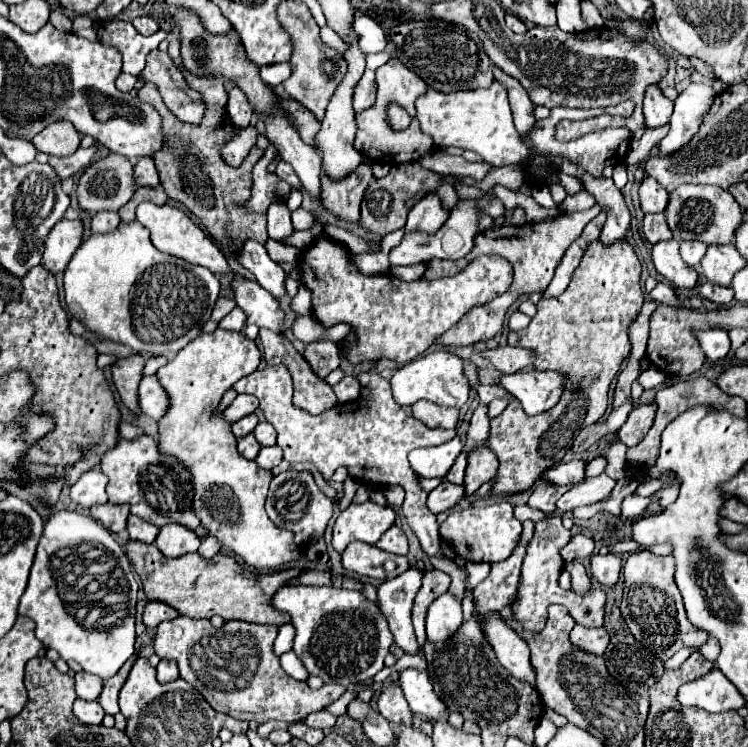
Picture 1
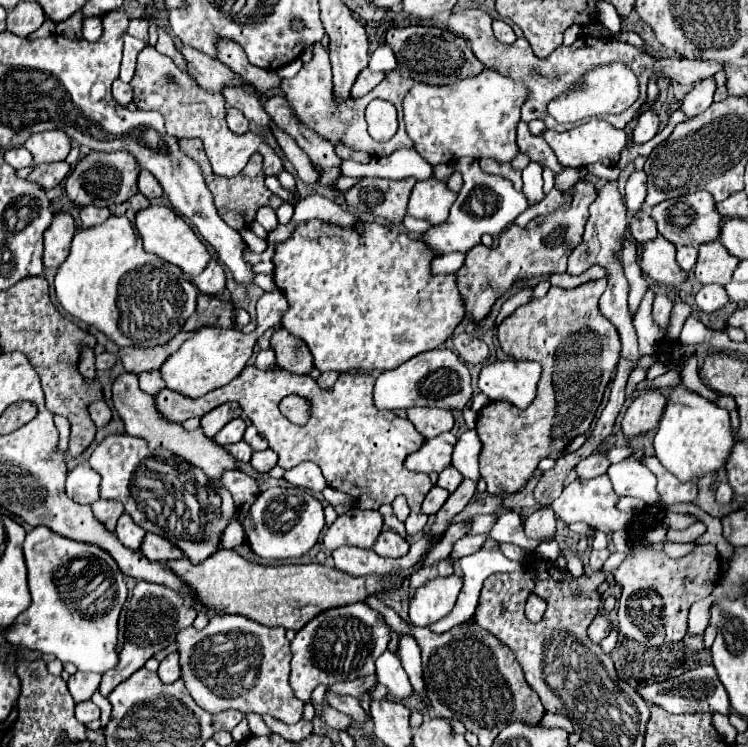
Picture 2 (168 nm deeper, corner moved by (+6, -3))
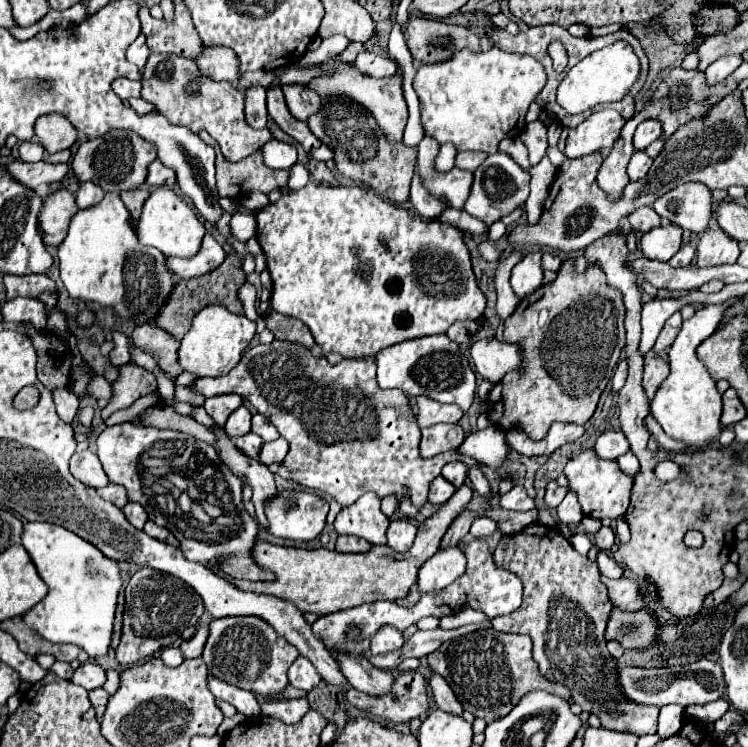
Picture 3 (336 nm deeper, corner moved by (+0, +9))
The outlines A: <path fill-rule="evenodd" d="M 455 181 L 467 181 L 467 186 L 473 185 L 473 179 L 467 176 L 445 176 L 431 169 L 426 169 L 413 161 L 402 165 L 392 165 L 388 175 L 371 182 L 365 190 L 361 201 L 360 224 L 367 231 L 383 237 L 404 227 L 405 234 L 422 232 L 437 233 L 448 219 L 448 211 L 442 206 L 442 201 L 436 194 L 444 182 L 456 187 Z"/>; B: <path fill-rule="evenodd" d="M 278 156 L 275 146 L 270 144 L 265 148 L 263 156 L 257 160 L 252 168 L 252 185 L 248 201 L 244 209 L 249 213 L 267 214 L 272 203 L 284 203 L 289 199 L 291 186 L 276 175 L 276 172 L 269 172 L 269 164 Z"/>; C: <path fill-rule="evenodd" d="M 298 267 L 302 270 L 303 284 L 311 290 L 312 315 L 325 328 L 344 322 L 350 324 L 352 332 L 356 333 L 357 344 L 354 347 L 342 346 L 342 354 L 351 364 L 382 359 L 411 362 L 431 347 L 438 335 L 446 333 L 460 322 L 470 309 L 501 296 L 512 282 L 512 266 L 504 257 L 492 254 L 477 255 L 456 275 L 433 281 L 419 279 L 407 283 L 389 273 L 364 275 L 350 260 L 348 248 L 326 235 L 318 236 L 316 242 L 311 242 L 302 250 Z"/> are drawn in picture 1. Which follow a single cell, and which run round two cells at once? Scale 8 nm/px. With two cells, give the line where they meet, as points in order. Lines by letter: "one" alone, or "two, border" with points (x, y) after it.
A: two, border (435, 193), (429, 192), (425, 194), (408, 211), (404, 226)
B: one
C: one

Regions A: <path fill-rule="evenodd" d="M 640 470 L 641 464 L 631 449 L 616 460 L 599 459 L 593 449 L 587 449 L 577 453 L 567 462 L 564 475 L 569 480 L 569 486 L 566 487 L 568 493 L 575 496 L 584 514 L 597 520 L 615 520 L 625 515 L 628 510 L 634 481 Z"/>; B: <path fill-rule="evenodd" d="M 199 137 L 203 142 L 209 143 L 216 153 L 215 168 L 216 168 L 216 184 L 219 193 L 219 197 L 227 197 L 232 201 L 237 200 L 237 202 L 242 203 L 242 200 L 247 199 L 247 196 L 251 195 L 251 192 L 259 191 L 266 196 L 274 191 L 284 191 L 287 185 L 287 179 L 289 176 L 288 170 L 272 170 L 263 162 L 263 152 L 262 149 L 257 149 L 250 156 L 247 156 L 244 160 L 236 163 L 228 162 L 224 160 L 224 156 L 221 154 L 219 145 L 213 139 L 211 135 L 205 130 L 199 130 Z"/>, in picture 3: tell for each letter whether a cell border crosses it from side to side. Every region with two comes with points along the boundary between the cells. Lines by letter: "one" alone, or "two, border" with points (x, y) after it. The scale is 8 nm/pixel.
A: two, border (616, 460), (618, 467), (633, 481)
B: one

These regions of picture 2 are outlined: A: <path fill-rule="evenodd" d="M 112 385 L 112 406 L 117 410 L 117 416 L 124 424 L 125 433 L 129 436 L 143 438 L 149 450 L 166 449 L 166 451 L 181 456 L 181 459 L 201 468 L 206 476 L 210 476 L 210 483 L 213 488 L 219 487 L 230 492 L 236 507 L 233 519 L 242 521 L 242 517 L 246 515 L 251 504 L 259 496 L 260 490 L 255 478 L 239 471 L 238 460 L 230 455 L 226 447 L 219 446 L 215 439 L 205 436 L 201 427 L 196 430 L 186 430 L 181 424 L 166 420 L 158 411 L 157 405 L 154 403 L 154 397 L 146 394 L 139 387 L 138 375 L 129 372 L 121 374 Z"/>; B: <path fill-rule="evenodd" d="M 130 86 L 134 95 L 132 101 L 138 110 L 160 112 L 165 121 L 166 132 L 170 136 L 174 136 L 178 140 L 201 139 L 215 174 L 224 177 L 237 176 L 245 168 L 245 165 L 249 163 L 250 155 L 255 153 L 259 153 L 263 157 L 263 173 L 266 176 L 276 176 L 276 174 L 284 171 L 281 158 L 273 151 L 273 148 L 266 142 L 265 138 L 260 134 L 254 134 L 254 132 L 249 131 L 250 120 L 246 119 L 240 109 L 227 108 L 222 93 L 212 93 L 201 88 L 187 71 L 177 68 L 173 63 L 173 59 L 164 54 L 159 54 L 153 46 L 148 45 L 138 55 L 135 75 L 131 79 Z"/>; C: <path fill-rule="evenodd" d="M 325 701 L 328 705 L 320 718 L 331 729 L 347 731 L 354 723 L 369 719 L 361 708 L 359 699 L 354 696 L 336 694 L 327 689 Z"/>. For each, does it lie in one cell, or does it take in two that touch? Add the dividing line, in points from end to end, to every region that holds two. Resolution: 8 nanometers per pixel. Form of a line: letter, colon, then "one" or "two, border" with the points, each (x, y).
A: two, border (238, 471), (227, 470), (219, 479), (210, 479)
B: two, border (227, 108), (225, 110), (225, 123), (227, 126), (238, 134), (249, 131)
C: two, border (328, 705), (349, 715), (354, 722)

